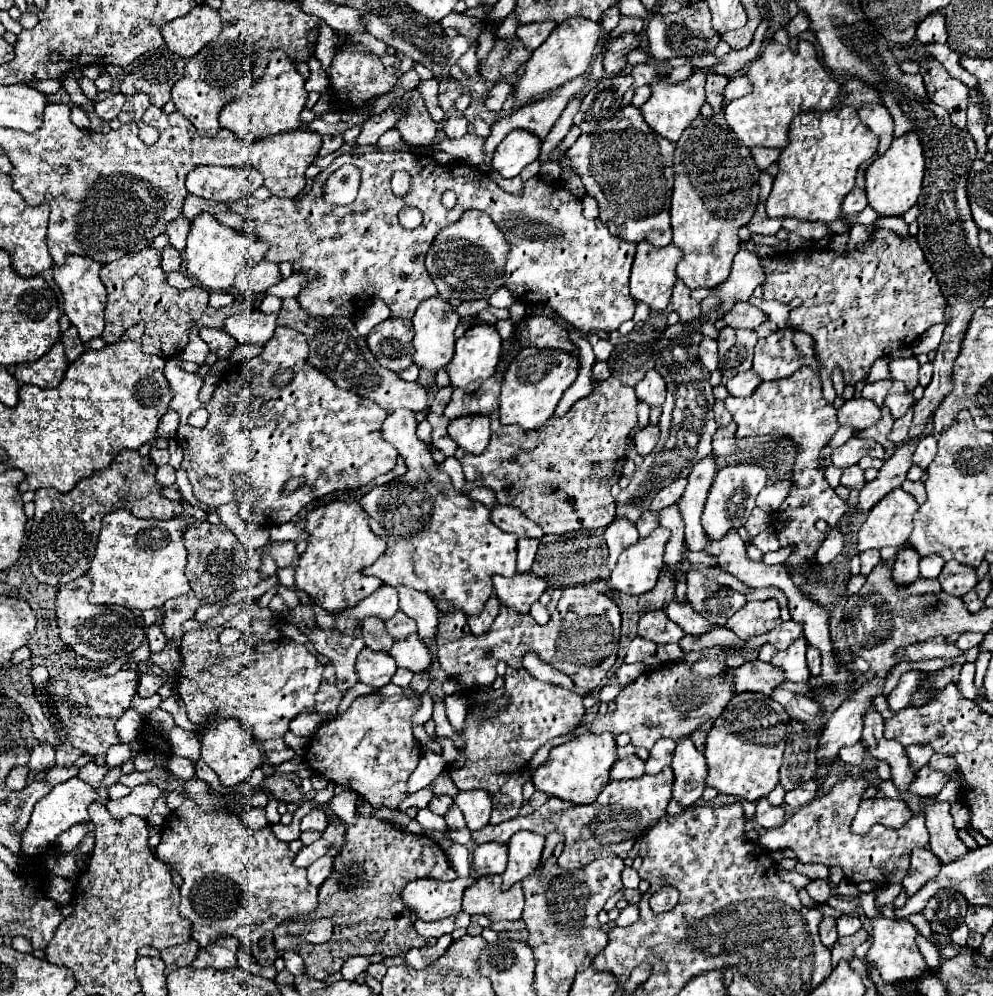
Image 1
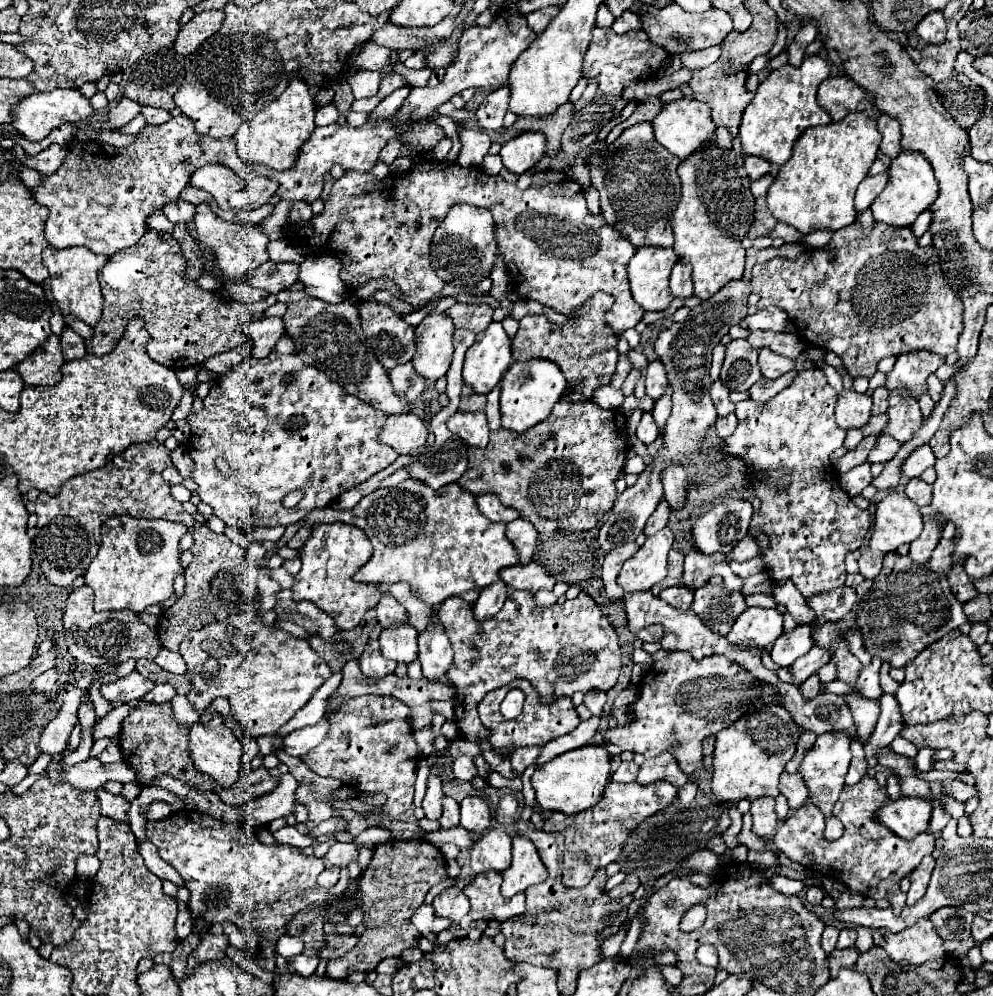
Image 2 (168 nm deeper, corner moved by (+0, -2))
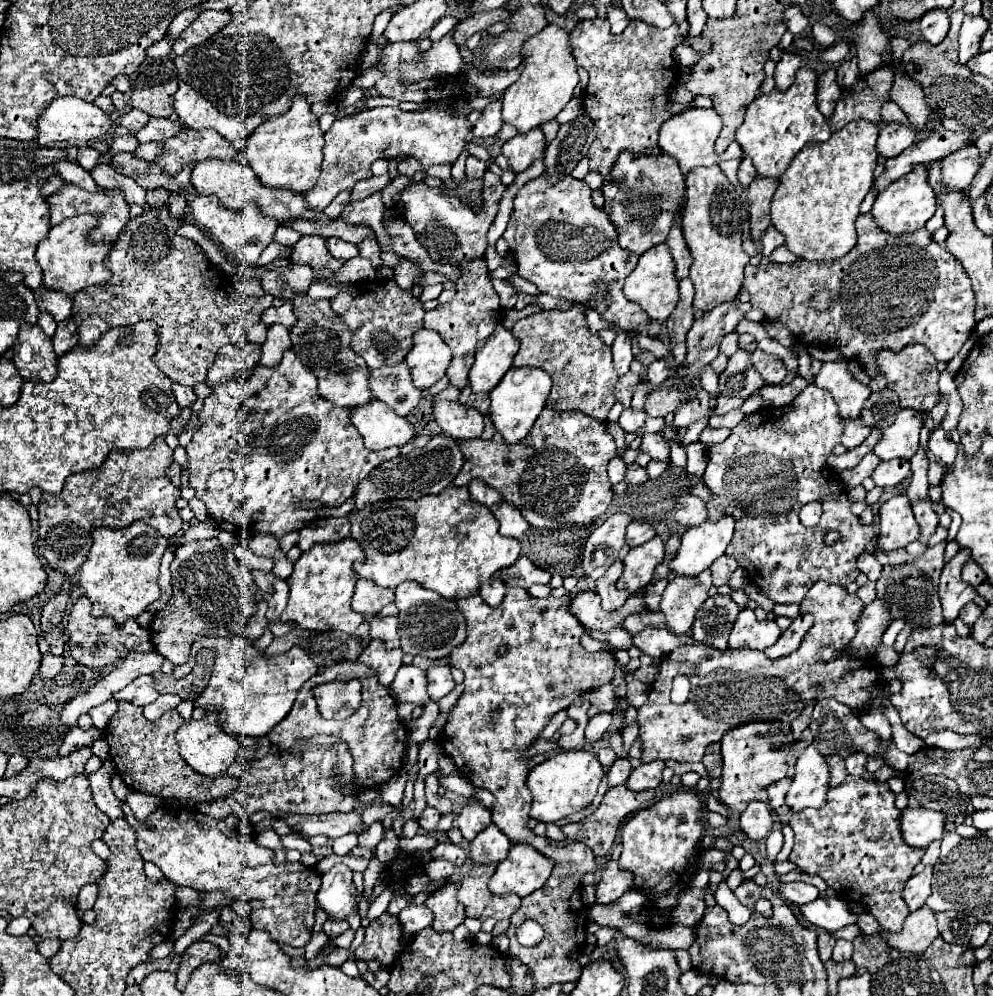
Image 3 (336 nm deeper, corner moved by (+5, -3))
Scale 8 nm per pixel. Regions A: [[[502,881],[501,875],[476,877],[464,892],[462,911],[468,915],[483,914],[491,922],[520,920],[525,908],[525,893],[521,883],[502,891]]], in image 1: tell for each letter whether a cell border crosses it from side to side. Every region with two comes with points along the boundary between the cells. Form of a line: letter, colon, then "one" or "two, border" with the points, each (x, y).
A: one

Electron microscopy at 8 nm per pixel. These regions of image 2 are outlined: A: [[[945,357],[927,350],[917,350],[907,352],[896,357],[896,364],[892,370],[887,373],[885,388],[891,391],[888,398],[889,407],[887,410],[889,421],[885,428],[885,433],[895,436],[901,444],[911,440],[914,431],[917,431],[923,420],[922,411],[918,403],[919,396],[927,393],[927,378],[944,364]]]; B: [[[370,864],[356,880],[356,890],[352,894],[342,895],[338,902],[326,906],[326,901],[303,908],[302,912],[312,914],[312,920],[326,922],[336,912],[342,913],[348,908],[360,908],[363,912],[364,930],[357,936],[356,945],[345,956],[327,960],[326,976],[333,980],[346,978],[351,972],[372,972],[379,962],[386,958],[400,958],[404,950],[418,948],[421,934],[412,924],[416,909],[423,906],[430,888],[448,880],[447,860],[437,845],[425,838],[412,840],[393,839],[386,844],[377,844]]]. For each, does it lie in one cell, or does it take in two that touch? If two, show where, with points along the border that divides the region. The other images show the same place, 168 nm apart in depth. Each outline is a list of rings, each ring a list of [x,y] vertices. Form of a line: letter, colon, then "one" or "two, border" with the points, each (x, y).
A: two, border (891, 391), (897, 389), (917, 399)
B: one

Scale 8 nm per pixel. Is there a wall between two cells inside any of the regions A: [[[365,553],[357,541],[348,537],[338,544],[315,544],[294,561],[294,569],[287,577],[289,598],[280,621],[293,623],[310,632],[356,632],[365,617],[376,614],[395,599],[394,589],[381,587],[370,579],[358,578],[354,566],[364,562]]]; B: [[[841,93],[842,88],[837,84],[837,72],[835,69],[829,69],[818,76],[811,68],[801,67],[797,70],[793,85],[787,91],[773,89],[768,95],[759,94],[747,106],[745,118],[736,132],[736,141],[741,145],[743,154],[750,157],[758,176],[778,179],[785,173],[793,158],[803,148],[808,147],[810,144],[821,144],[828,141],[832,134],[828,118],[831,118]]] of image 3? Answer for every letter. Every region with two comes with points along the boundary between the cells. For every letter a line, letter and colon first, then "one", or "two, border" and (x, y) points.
A: two, border (358, 578), (350, 604), (357, 612), (365, 616)
B: two, border (817, 75), (815, 82), (815, 104), (818, 110), (827, 118)

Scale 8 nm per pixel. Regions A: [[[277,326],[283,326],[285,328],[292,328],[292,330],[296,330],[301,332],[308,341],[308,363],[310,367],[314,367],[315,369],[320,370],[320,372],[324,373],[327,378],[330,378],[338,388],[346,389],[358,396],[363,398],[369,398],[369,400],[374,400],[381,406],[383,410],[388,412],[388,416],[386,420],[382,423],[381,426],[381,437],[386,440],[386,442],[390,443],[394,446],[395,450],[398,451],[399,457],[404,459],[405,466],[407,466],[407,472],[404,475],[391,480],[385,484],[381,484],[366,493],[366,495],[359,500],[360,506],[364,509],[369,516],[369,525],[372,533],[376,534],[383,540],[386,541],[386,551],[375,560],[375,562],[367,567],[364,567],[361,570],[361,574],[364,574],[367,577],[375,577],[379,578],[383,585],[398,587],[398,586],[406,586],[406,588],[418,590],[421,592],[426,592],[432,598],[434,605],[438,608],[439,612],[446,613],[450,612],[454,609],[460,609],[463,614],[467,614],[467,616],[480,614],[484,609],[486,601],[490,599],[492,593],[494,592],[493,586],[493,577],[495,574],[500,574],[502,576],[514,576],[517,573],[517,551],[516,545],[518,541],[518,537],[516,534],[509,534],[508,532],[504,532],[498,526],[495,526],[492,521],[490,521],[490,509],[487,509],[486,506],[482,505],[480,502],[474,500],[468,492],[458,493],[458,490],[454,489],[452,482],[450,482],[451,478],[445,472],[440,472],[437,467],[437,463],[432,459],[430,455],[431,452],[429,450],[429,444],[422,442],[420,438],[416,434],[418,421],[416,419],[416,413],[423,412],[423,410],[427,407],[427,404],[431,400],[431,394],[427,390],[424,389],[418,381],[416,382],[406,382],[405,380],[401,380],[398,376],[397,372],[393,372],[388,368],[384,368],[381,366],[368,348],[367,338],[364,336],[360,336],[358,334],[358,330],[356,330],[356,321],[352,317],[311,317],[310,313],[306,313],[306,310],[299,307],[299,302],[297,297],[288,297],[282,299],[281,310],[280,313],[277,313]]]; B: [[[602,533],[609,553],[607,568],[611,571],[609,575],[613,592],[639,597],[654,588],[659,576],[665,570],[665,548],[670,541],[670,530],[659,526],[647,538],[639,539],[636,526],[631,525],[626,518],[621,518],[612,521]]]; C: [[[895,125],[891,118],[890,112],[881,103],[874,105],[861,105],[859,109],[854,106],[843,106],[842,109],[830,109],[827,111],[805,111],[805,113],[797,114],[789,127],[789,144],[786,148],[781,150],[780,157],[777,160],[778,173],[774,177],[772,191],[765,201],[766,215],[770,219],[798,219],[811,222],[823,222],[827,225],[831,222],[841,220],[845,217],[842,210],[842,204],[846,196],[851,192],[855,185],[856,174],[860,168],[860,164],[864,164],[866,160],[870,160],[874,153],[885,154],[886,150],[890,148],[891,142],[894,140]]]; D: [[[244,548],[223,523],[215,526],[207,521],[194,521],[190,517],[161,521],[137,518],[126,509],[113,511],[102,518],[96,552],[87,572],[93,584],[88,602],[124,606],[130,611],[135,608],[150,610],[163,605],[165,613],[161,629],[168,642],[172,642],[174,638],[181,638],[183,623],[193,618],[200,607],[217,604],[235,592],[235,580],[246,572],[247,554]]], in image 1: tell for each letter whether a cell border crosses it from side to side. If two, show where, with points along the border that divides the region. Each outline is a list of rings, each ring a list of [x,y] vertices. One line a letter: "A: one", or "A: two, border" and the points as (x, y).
A: two, border (415, 413), (406, 408), (399, 408), (388, 414)
B: two, border (639, 539), (619, 554), (614, 567), (610, 570)
C: two, border (857, 109), (857, 115), (860, 120), (878, 138), (877, 151)
D: two, border (194, 522), (182, 534), (186, 551), (184, 574), (189, 589), (183, 595), (162, 604)

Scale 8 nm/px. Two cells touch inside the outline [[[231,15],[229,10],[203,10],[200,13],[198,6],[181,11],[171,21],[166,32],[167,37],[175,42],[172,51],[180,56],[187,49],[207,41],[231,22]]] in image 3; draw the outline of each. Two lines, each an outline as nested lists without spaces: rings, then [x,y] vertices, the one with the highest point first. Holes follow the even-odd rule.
[[[195,6],[193,8],[186,9],[178,13],[176,17],[174,17],[171,24],[167,28],[166,35],[171,39],[171,41],[175,41],[181,35],[181,32],[185,30],[191,23],[199,16],[199,7]]]
[[[203,10],[201,13],[199,12],[199,16],[174,41],[172,51],[176,56],[180,56],[185,54],[187,49],[207,41],[231,22],[231,15],[229,10]]]

